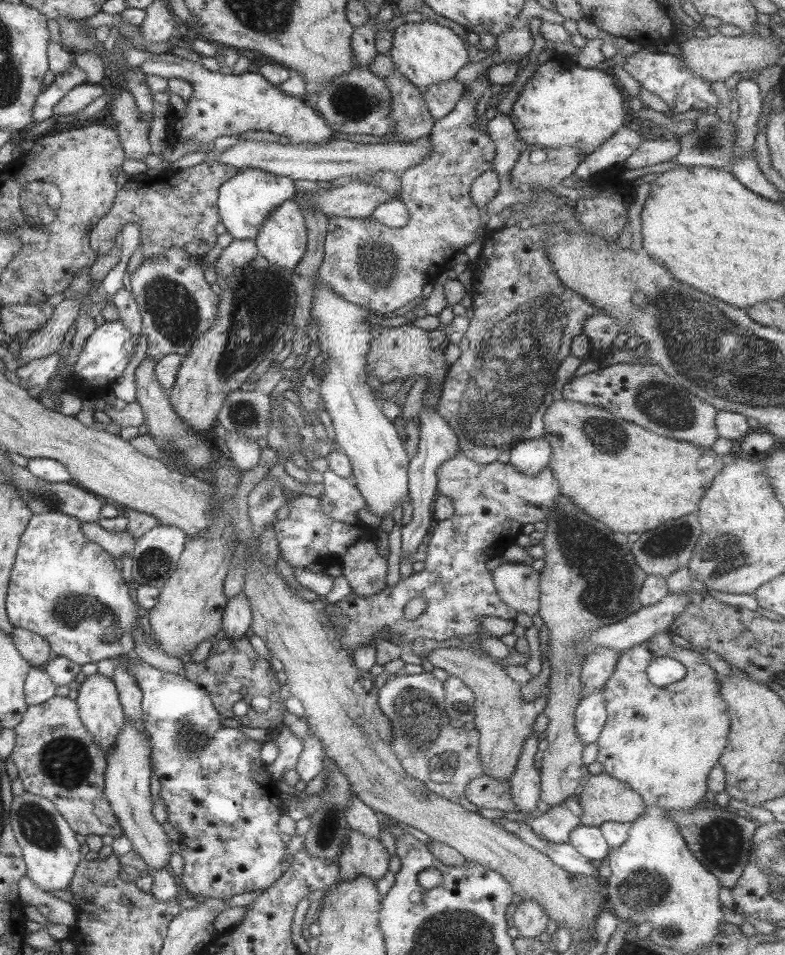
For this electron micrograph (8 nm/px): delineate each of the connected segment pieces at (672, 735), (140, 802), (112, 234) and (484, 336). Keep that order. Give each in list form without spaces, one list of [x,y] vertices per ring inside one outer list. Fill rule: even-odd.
[[[660,631],[650,639],[642,642],[642,644],[636,645],[632,648],[622,651],[622,655],[618,657],[618,663],[616,663],[616,669],[614,673],[610,675],[607,684],[603,687],[603,698],[606,704],[607,711],[607,722],[598,738],[598,759],[595,762],[599,762],[603,767],[603,774],[610,775],[612,778],[618,778],[620,782],[624,782],[626,786],[630,786],[632,790],[638,791],[638,794],[642,796],[645,806],[658,806],[658,808],[664,808],[668,811],[669,809],[674,810],[692,810],[697,808],[703,803],[701,802],[708,792],[708,780],[709,771],[714,769],[722,757],[724,750],[728,743],[728,735],[730,729],[730,716],[727,712],[726,704],[723,702],[721,695],[719,694],[719,680],[716,671],[710,666],[709,662],[705,659],[704,650],[698,650],[697,648],[686,649],[672,643],[670,639],[670,632]],[[670,657],[675,658],[678,662],[682,663],[686,667],[686,676],[678,683],[670,684],[666,687],[654,686],[650,683],[650,679],[647,676],[648,665],[655,658]]]
[[[126,722],[118,738],[114,740],[115,746],[107,754],[107,768],[105,772],[105,794],[115,812],[118,825],[123,836],[132,843],[134,852],[146,862],[148,869],[160,870],[169,868],[172,855],[171,840],[158,824],[152,814],[152,794],[150,793],[150,778],[152,774],[151,744],[149,738],[138,731],[131,723]]]
[[[211,158],[204,163],[181,171],[163,171],[154,177],[146,173],[132,175],[123,171],[118,176],[117,195],[111,210],[88,233],[91,250],[94,250],[98,256],[105,256],[110,253],[115,248],[118,234],[122,233],[125,226],[131,223],[140,230],[141,242],[139,247],[144,253],[145,259],[158,257],[166,253],[166,250],[175,247],[184,250],[188,255],[204,258],[210,250],[216,247],[219,237],[215,233],[214,227],[221,222],[219,208],[217,207],[220,187],[238,172],[239,169],[234,168],[234,166],[216,162]]]
[[[513,225],[510,228],[501,228],[496,231],[487,230],[482,242],[482,252],[474,262],[475,268],[471,278],[471,295],[473,300],[471,308],[474,316],[470,319],[469,326],[466,332],[463,333],[464,337],[459,345],[462,355],[449,366],[445,376],[438,404],[438,412],[450,424],[454,434],[458,436],[458,446],[460,446],[462,454],[481,465],[487,465],[496,461],[500,453],[510,452],[520,442],[530,440],[530,438],[540,438],[540,436],[546,434],[543,417],[557,397],[554,385],[556,371],[561,362],[571,355],[570,346],[575,336],[582,333],[585,320],[598,311],[596,306],[586,302],[582,295],[570,291],[564,284],[561,284],[561,281],[555,276],[552,262],[547,258],[545,242],[547,242],[547,235],[542,227],[536,228],[536,226],[533,226],[527,230],[522,230],[519,226]]]

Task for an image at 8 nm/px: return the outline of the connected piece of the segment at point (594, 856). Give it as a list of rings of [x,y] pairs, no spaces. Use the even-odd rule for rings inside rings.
[[[578,826],[569,835],[569,843],[589,861],[602,861],[612,850],[598,827]]]

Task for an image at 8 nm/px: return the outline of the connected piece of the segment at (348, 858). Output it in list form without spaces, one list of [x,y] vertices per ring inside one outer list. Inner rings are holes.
[[[350,830],[348,842],[336,858],[340,866],[340,881],[346,882],[362,874],[374,881],[380,880],[389,871],[389,856],[380,838],[367,838]]]

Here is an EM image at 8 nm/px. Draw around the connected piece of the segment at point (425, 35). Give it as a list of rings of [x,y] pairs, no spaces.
[[[426,18],[420,22],[396,22],[394,29],[389,55],[396,68],[418,88],[454,78],[469,62],[464,40],[448,27]]]

